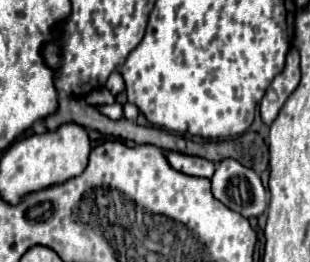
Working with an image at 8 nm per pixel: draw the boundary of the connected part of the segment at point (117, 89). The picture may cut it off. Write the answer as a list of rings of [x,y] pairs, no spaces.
[[[113,71],[111,75],[109,75],[109,79],[107,79],[107,83],[105,83],[105,87],[113,93],[113,95],[119,95],[121,91],[123,91],[123,77],[117,73],[117,71]]]

